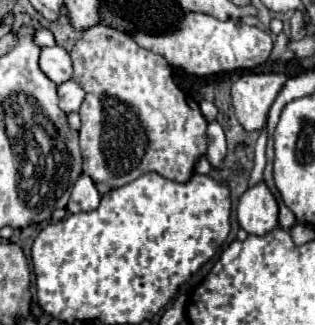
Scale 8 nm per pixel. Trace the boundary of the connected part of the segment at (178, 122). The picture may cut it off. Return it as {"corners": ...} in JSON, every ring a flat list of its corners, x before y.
{"corners":[[102,24,88,28,70,54,74,64,72,80,86,90,86,98,80,106,80,148,84,154,84,174,96,182,98,192,106,194,148,172,158,172,174,182,188,182,194,174,196,162,206,154,208,122,204,120,198,102,176,86,166,58,140,48,130,34]]}

